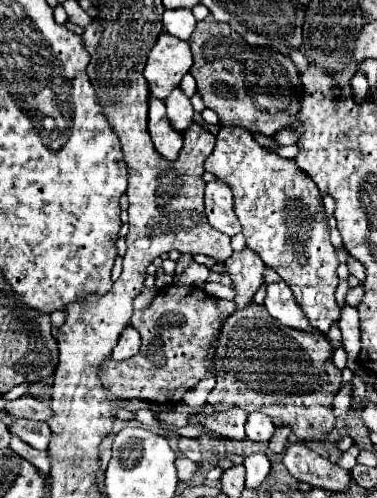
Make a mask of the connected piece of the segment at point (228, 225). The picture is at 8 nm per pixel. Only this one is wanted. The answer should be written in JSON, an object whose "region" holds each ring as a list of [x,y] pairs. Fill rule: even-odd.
{"region":[[[209,182],[205,188],[205,212],[213,228],[223,234],[239,234],[241,224],[233,210],[233,196],[223,182]]]}

